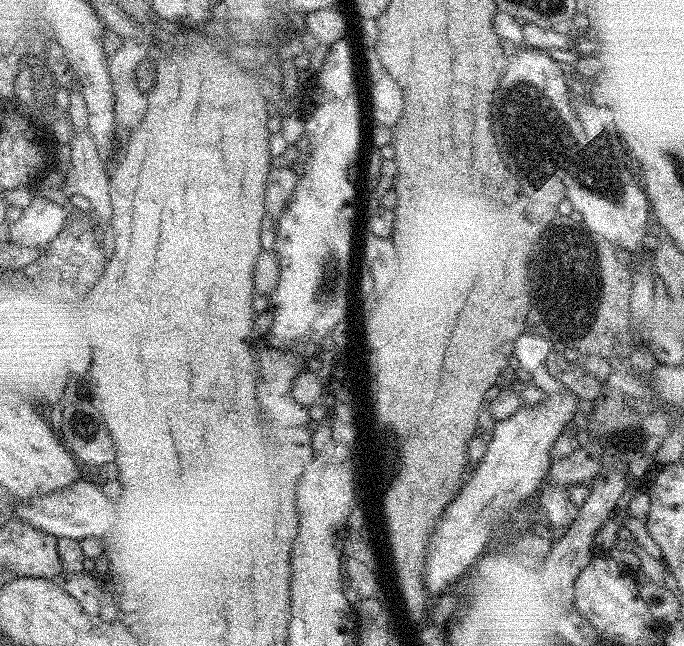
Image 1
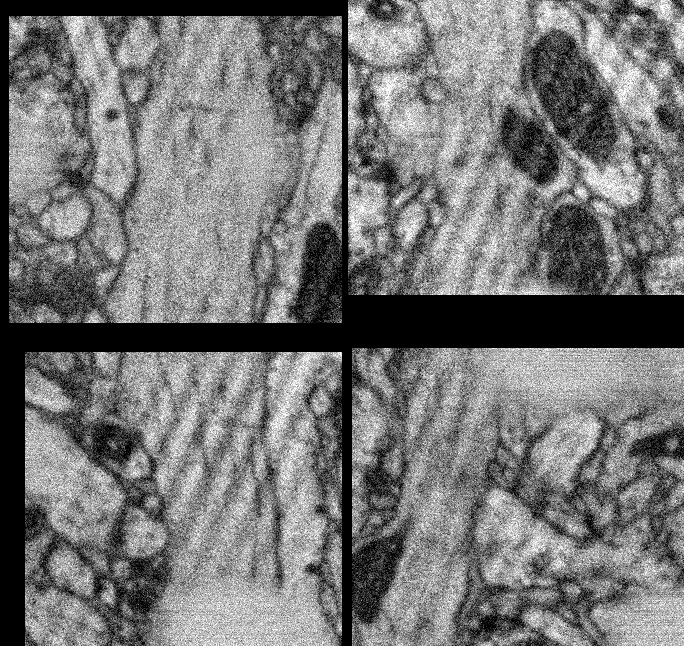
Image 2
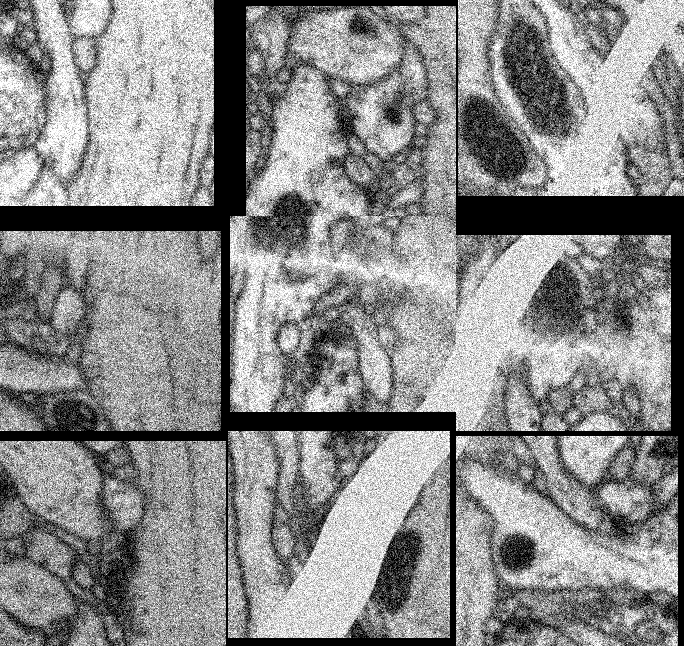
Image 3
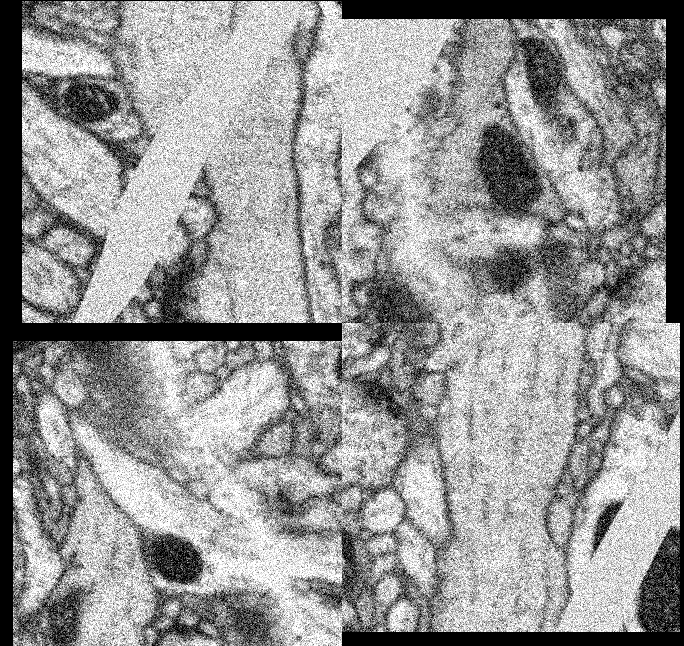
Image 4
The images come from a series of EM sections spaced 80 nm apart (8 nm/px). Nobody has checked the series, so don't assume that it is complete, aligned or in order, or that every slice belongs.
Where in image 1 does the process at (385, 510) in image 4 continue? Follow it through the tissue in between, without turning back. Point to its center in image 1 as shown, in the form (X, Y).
(41, 222)

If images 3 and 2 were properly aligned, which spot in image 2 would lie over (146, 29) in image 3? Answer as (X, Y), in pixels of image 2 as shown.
(196, 64)

